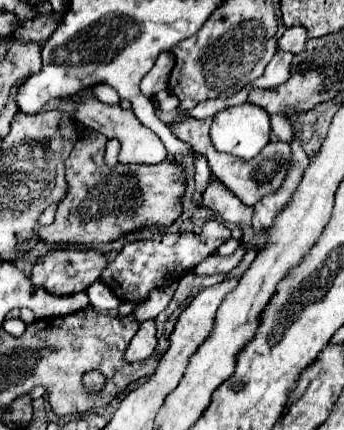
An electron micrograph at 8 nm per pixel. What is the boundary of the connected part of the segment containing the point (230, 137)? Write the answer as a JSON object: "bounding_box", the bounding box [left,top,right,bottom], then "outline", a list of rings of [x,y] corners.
{"bounding_box":[211,104,269,158],"outline":[[[255,104],[221,110],[211,124],[211,142],[219,152],[255,158],[269,144],[269,114]]]}

